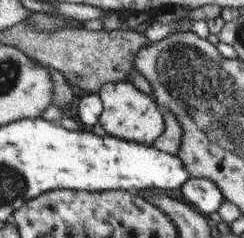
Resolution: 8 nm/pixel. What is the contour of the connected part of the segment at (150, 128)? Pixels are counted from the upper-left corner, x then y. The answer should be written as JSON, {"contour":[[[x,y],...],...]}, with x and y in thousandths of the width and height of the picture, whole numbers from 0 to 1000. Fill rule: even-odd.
{"contour":[[[541,345],[430,349],[402,395],[422,424],[422,471],[406,513],[439,567],[582,609],[627,609],[631,588],[672,559],[676,517],[656,450],[623,408]]]}

